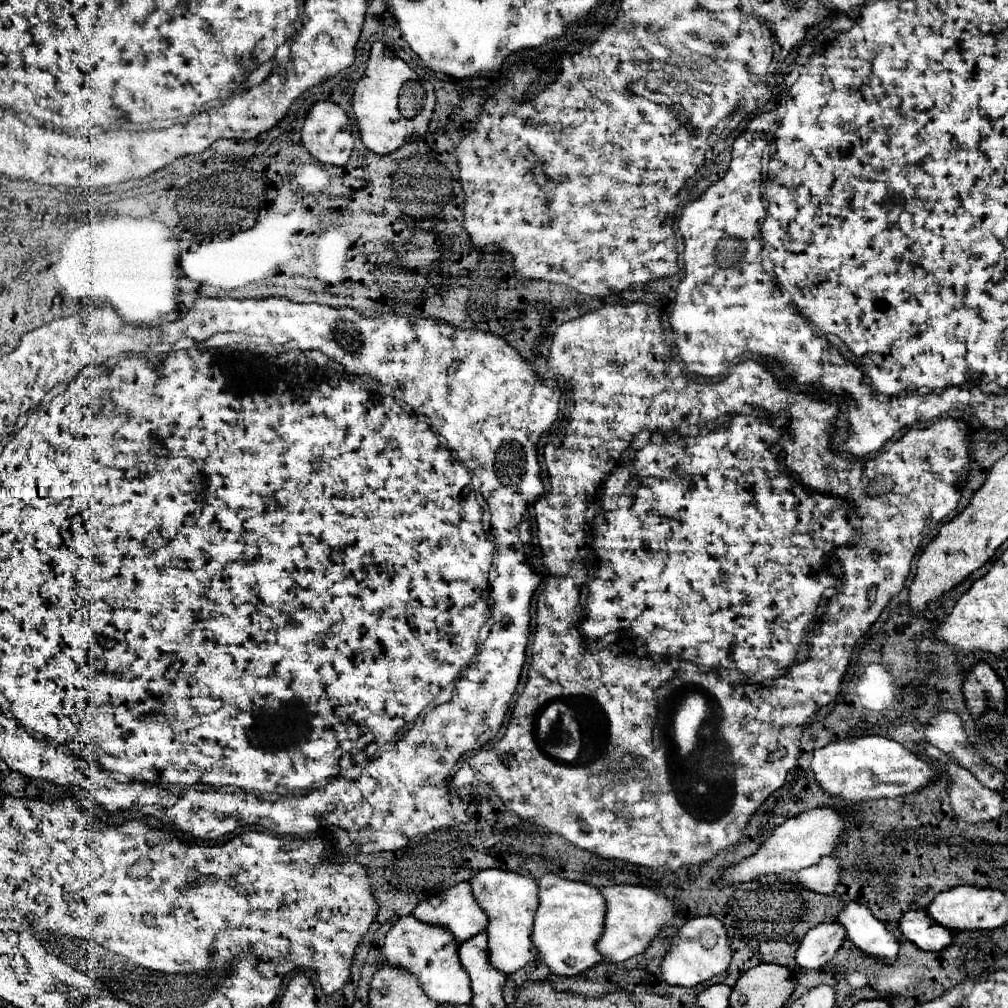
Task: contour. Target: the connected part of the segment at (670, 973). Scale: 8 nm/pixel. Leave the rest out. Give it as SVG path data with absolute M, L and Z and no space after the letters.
M700 916L688 920L672 938L668 952L660 962L660 974L668 984L696 986L716 974L726 972L730 960L732 960L732 952L726 938L726 930L720 924L720 920L714 916Z

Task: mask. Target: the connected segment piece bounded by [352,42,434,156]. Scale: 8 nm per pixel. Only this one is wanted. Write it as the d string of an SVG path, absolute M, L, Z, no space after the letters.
M374 42L372 50L370 50L370 56L368 56L368 62L366 62L366 72L360 78L360 82L356 84L356 90L354 90L354 96L352 96L352 110L354 110L356 122L358 122L360 140L374 154L382 154L382 156L390 154L390 152L398 150L400 146L404 146L406 142L424 136L426 130L428 130L430 116L432 116L432 110L434 110L432 86L424 84L426 86L426 100L422 102L422 110L416 116L408 118L398 108L400 88L408 80L418 80L416 72L412 76L412 68L404 60L394 56L394 52L390 52L382 42Z

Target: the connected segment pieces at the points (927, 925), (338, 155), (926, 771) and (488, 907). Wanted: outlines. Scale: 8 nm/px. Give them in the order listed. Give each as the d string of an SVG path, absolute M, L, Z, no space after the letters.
M910 910L898 922L900 934L920 950L938 952L952 942L952 932L934 924L926 910Z
M328 100L314 102L302 126L304 148L322 164L346 166L354 148L344 110Z
M882 736L842 738L820 750L814 750L812 772L816 784L824 790L824 794L842 798L844 802L862 802L914 794L938 774L930 762L912 754L902 744Z
M488 868L488 870L480 870L468 882L476 902L488 916L486 934L488 934L488 958L492 968L498 968L498 972L502 974L512 974L522 966L526 966L528 962L536 960L536 950L530 944L534 912L538 908L536 880L516 872Z

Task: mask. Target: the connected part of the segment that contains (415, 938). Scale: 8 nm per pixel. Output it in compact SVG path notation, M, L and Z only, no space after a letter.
M404 916L386 934L382 950L384 950L386 962L414 974L414 978L420 980L422 990L436 1004L442 1006L442 1004L468 1004L470 1002L472 988L470 988L468 974L462 970L458 962L458 942L444 928L418 922L414 916Z

